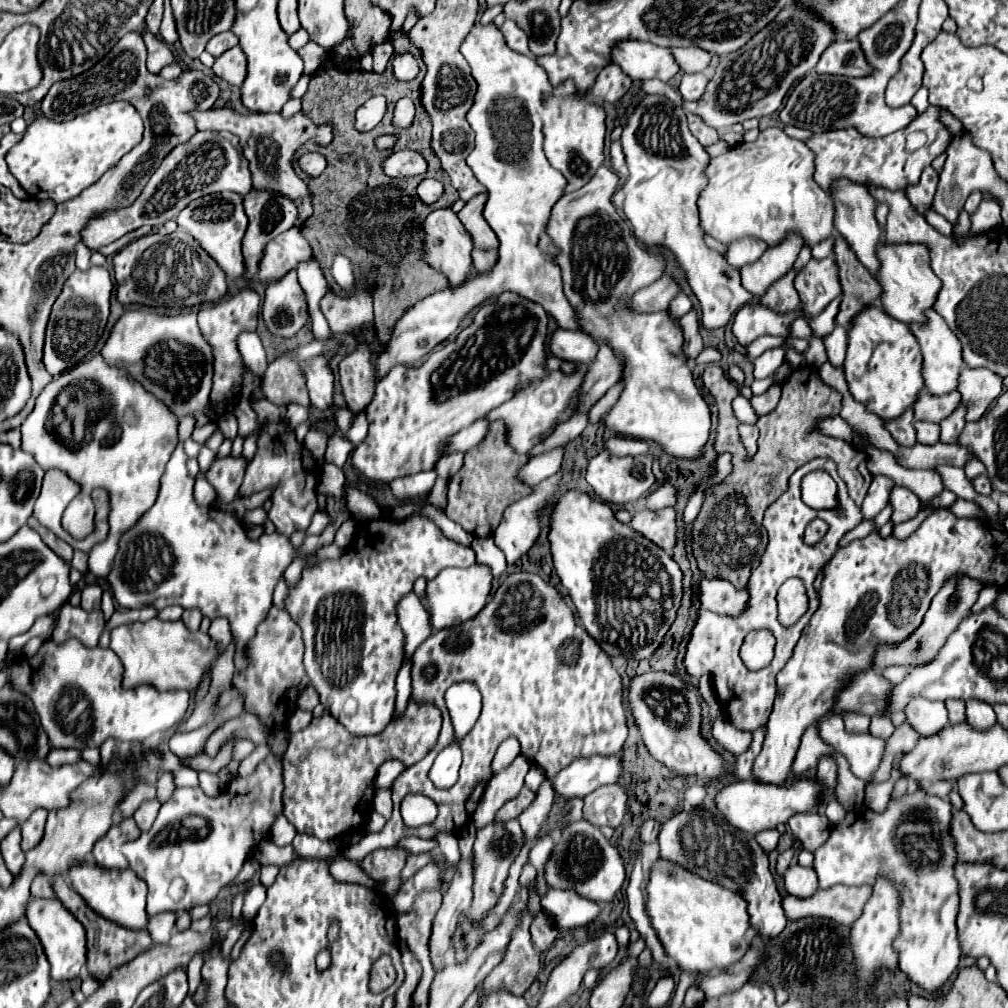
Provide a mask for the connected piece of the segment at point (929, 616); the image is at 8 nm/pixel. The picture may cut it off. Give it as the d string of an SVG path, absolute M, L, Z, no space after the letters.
M953 576L951 580L947 580L947 584L943 584L943 588L931 600L931 606L929 606L923 622L919 624L919 628L915 628L911 638L899 642L899 644L891 644L891 646L881 644L879 652L875 652L873 668L875 670L885 670L889 666L915 668L915 666L923 666L923 664L931 662L937 656L937 652L943 648L943 644L947 642L949 634L955 632L955 628L967 618L973 604L977 602L981 588L983 588L983 584L979 584L979 580L971 580L971 576Z

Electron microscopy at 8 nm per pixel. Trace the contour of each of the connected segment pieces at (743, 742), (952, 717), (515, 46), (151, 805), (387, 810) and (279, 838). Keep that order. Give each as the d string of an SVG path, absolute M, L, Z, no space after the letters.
M721 712L713 726L713 737L725 750L739 756L749 748L753 734L747 730L739 730L731 720L724 718L727 715Z
M945 700L949 710L949 724L957 724L965 720L965 700Z
M505 20L505 24L501 26L501 32L503 32L503 36L505 36L511 50L515 50L519 54L529 54L527 34L513 20Z
M157 798L147 800L147 802L143 802L143 804L137 808L137 812L133 814L133 818L135 818L135 822L137 822L139 830L143 830L143 832L145 832L145 830L149 830L149 828L151 828L151 824L153 824L153 820L155 820L155 816L157 816L159 808L161 808L161 802L159 802Z
M375 788L375 798L373 798L373 806L379 814L383 814L385 818L391 816L391 792L383 790L383 788Z
M280 813L273 824L271 835L272 841L277 846L286 846L292 843L297 832L287 818Z

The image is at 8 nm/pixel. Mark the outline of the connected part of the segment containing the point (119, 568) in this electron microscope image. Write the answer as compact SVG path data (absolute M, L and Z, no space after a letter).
M179 442L171 460L167 462L165 474L161 478L159 498L151 510L143 514L143 518L123 534L119 554L115 558L115 566L109 574L109 584L113 590L113 598L121 608L143 608L155 606L159 610L179 604L187 610L197 608L207 618L225 616L231 624L231 634L235 638L235 668L247 668L247 644L251 636L255 636L255 628L267 616L271 604L271 594L277 582L281 580L285 568L297 556L297 548L289 542L289 538L277 532L261 534L257 540L247 538L243 524L229 514L219 512L217 508L199 506L193 498L193 478L187 474L187 454L183 452L183 444Z

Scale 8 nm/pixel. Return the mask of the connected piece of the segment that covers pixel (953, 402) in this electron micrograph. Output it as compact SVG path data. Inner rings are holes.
M923 392L919 396L919 400L915 402L915 418L927 420L927 422L941 422L955 408L959 408L959 404L961 404L959 392L949 392L945 396L931 396L931 394Z

